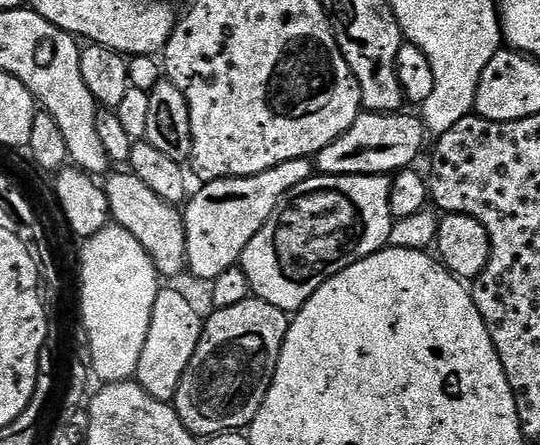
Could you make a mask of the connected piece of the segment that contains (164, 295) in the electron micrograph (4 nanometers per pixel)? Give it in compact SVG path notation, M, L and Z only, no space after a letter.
M158 288L155 311L151 311L151 327L147 327L147 343L143 343L143 355L139 355L135 374L137 384L147 391L147 395L172 402L183 379L183 371L187 371L195 347L199 347L202 328L202 314L197 314L196 307L179 290Z

